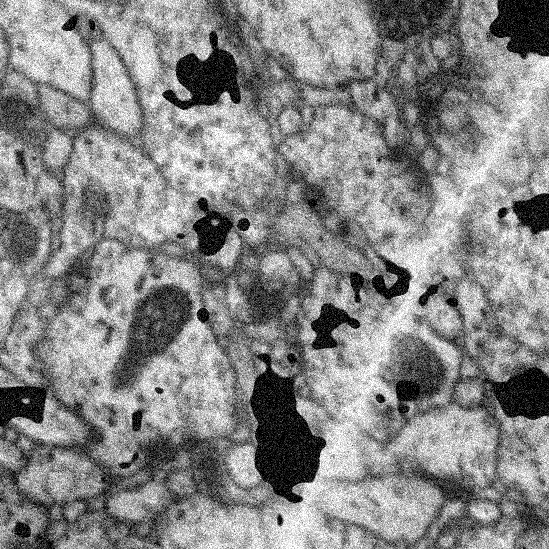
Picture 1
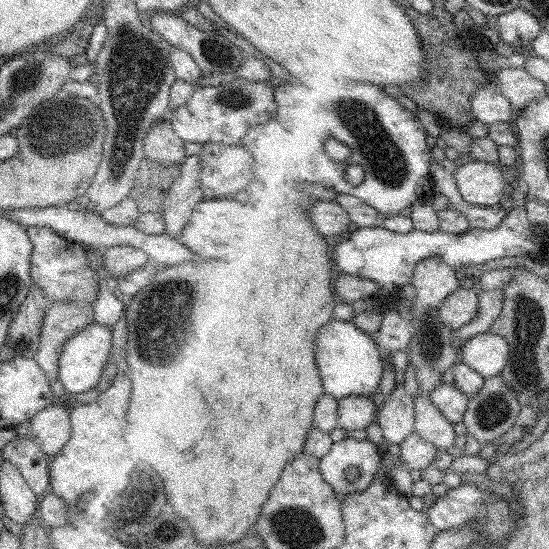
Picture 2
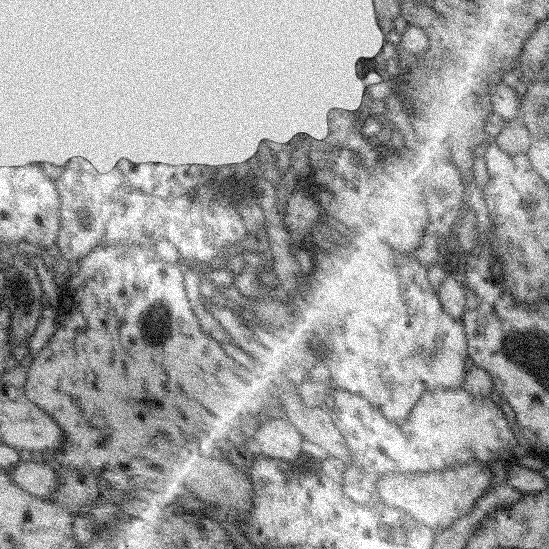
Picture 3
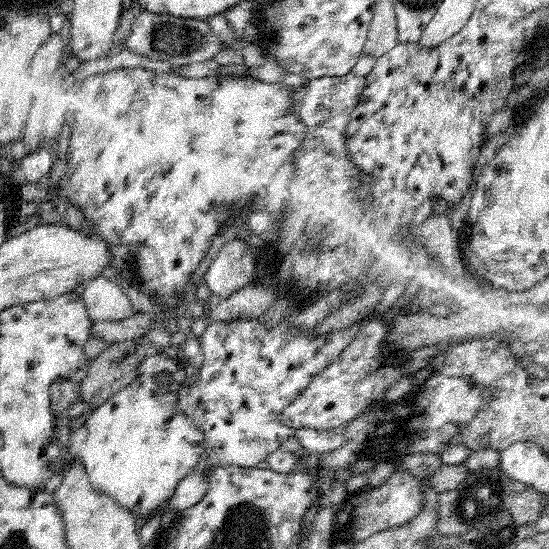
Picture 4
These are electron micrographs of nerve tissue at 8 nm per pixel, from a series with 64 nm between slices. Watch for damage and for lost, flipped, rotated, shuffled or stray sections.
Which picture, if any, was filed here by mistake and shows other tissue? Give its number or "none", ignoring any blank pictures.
2

